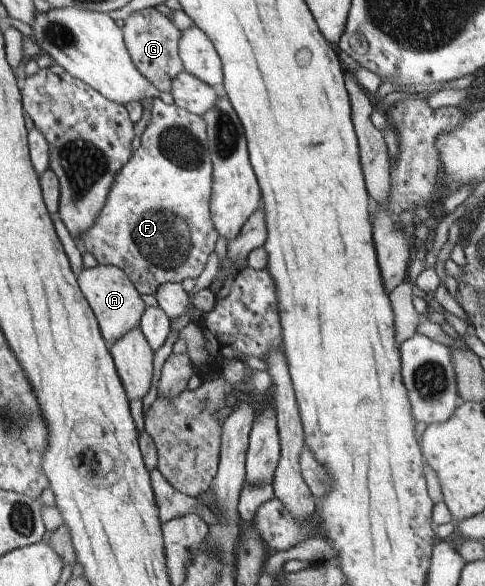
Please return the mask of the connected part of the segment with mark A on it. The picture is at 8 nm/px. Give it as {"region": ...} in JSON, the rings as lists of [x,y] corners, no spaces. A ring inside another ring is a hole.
{"region":[[[99,264],[92,269],[84,268],[79,278],[84,297],[96,314],[96,318],[99,319],[100,331],[106,343],[111,345],[121,337],[125,337],[125,333],[140,327],[141,317],[144,316],[147,306],[143,302],[142,295],[133,285],[133,281],[123,270],[113,265]]]}

